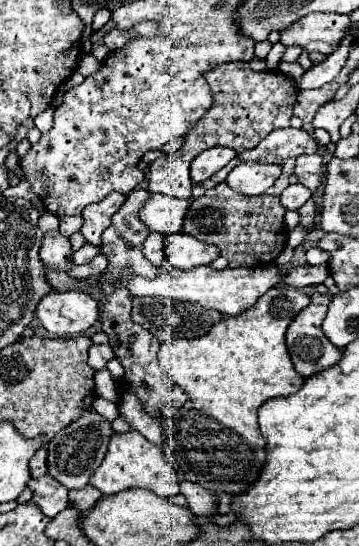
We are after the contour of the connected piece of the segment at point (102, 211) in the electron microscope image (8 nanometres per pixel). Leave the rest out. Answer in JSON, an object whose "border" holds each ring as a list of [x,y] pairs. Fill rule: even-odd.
{"border":[[[109,194],[105,200],[97,202],[97,204],[89,204],[83,210],[83,228],[81,234],[85,236],[85,240],[89,244],[101,246],[101,234],[103,230],[111,224],[111,216],[121,208],[121,204],[125,202],[123,194]]]}

